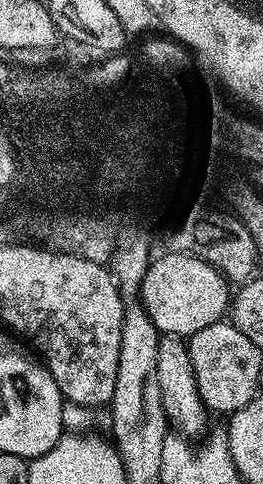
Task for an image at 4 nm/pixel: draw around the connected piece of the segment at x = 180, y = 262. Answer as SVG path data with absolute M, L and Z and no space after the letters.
M166 252L163 258L151 261L142 281L140 301L159 335L189 336L227 317L232 306L232 286L212 264L191 254Z

